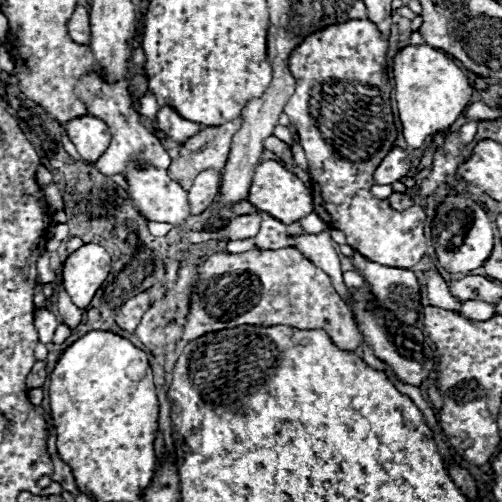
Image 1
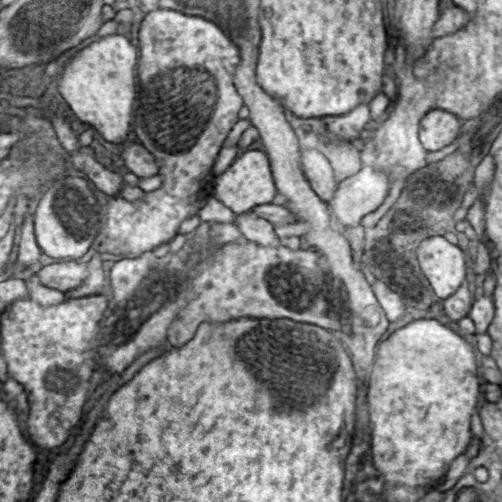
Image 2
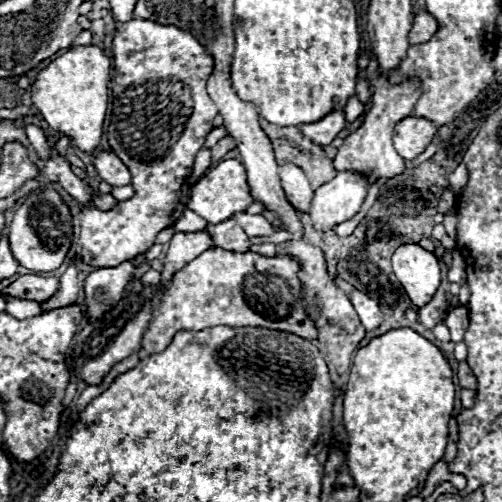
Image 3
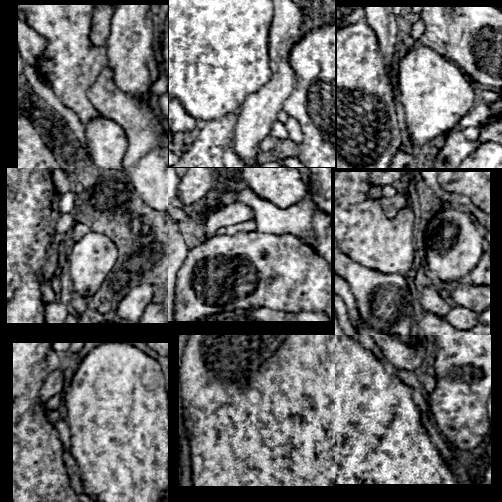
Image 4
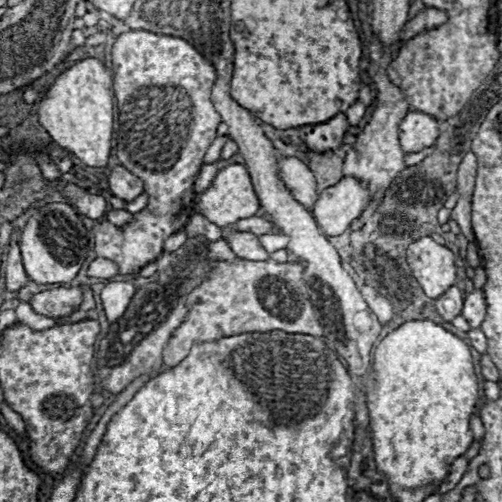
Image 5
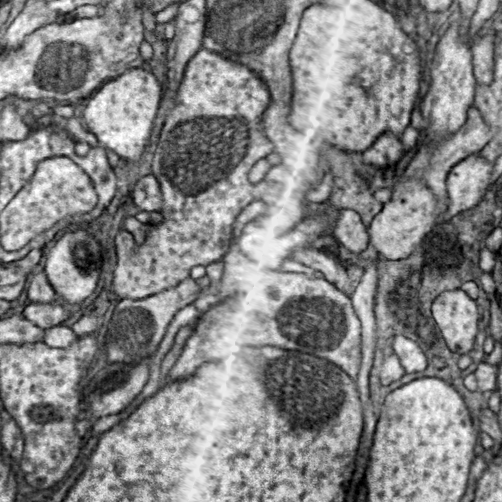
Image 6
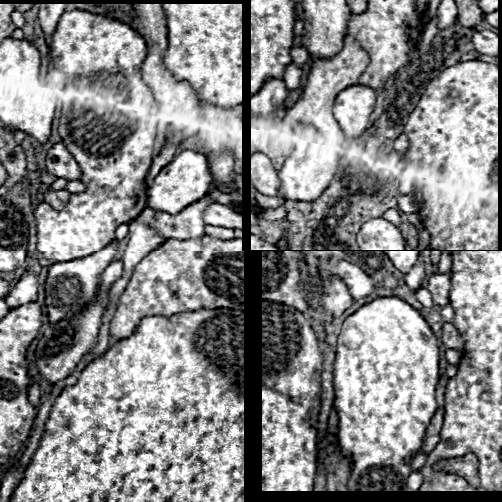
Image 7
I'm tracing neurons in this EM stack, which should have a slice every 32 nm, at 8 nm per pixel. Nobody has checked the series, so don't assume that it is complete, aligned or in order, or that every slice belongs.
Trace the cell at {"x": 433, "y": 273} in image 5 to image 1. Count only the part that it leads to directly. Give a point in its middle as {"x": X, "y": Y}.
{"x": 85, "y": 269}

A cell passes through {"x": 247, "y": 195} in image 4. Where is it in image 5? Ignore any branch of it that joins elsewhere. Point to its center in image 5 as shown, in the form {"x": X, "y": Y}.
{"x": 246, "y": 245}

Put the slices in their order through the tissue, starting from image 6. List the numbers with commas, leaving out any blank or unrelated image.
6, 4, 7, 1, 3, 2, 5

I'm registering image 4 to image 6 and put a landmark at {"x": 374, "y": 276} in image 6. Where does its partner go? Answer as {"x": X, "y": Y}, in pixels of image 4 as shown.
{"x": 168, "y": 226}

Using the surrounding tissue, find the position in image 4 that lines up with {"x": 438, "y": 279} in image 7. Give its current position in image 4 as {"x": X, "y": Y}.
{"x": 54, "y": 305}

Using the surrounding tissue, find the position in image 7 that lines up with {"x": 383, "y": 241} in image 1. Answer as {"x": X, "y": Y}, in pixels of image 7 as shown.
{"x": 79, "y": 238}

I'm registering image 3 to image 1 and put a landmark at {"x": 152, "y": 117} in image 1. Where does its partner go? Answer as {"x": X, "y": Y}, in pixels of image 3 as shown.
{"x": 349, "y": 117}

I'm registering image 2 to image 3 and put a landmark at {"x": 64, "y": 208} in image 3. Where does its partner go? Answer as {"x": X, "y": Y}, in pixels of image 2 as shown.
{"x": 89, "y": 197}

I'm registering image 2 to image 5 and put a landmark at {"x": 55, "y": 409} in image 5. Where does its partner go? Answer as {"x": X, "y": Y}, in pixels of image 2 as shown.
{"x": 58, "y": 382}

